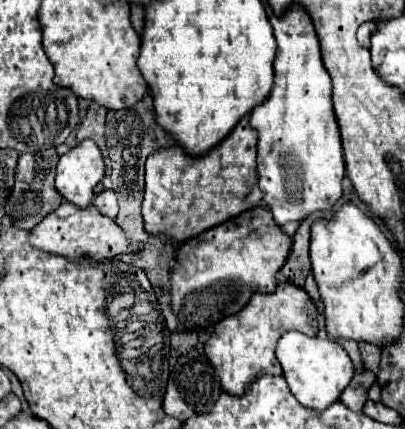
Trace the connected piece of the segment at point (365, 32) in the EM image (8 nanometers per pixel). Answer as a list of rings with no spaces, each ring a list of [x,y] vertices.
[[[365,22],[359,30],[357,30],[357,40],[361,46],[369,48],[369,38],[373,36],[373,32],[377,30],[377,24],[375,22]]]

